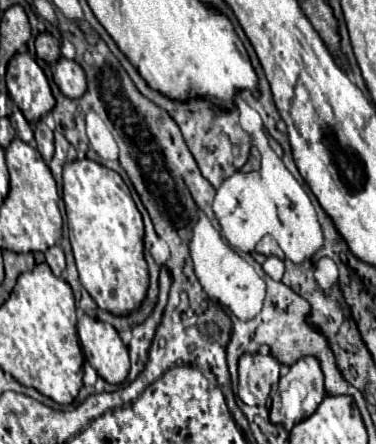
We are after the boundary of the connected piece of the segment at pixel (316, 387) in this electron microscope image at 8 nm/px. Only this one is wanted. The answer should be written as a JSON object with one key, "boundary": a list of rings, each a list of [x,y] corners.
{"boundary":[[[303,357],[303,359],[299,359],[293,367],[289,367],[287,375],[279,383],[279,389],[283,391],[285,389],[283,385],[287,385],[291,381],[299,381],[299,383],[305,385],[307,397],[303,399],[303,411],[305,411],[305,415],[311,415],[311,411],[327,395],[325,387],[323,387],[323,371],[319,367],[319,361],[315,357]]]}

